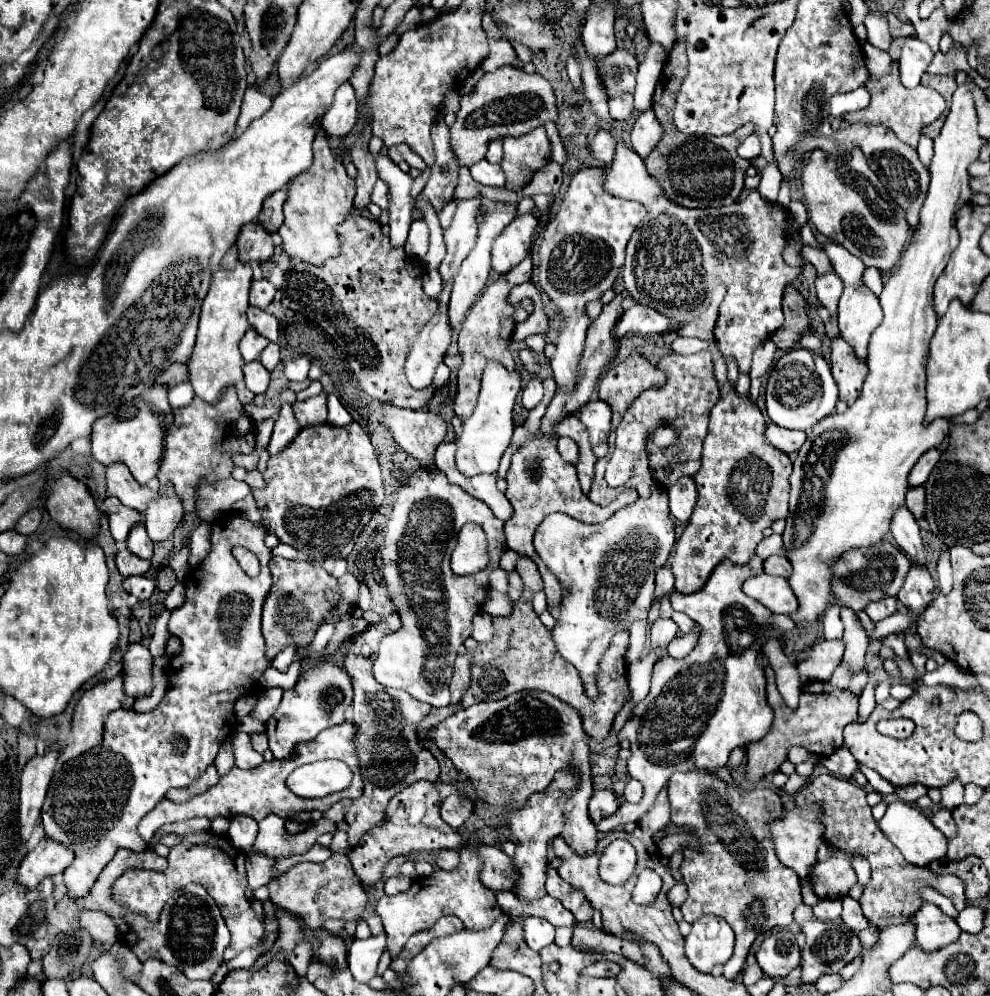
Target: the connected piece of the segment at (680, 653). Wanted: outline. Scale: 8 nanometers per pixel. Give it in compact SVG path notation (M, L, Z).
M692 630L690 634L686 634L686 636L682 636L682 638L668 644L668 656L684 658L696 646L696 642L698 642L698 634Z

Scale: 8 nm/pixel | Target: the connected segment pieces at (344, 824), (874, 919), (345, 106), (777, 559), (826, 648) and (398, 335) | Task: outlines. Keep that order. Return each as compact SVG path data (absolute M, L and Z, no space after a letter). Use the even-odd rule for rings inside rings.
M397 613L385 617L382 621L372 625L358 636L358 642L344 646L346 652L346 672L352 676L354 682L354 712L352 722L356 726L356 752L360 758L362 778L364 778L364 794L356 800L344 799L336 802L330 810L324 813L324 818L338 824L338 830L342 828L348 834L348 844L354 848L358 840L372 828L374 824L384 822L384 808L388 806L388 800L400 792L402 788L418 782L418 780L430 780L436 782L440 768L438 760L424 748L420 748L418 742L418 722L428 716L430 704L424 704L416 698L412 698L404 690L384 688L378 684L372 676L372 664L376 658L376 644L382 634L398 631L401 620Z
M822 774L804 784L804 788L796 794L796 806L806 806L806 804L818 804L822 808L822 820L824 820L824 838L830 846L844 848L846 852L856 852L864 856L870 862L872 868L872 880L866 884L862 898L858 900L862 906L864 916L868 918L870 924L874 924L878 930L884 930L888 926L900 924L908 920L910 916L916 914L920 908L920 888L930 886L938 890L940 894L948 896L956 910L960 912L966 906L964 898L964 884L958 880L958 876L946 874L946 876L936 876L930 868L920 868L912 866L900 856L898 848L892 846L888 838L876 828L876 820L872 818L872 810L866 802L866 790L858 786L856 782L848 778L838 778L834 774Z
M348 82L342 84L334 96L334 104L320 120L320 128L324 130L324 134L326 136L346 136L356 124L356 118L358 118L356 106L358 106L358 100L354 96L352 84ZM328 116L332 122L328 122Z
M770 556L764 560L764 572L772 574L772 576L788 578L792 572L792 564L784 556Z
M824 640L812 646L808 660L798 664L802 684L808 684L808 680L828 682L834 668L842 662L842 654L844 654L842 640Z
M350 214L338 226L338 236L342 252L340 256L328 260L324 266L292 262L292 268L286 272L286 282L282 288L282 306L292 312L304 314L334 338L340 350L344 350L348 364L366 394L380 402L390 402L398 408L420 410L434 396L434 390L414 390L404 376L404 362L410 352L412 340L420 332L420 328L432 318L432 312L436 312L436 302L428 298L422 290L420 262L408 258L402 248L394 250L390 246L390 240L382 234L380 222L364 218L362 214Z

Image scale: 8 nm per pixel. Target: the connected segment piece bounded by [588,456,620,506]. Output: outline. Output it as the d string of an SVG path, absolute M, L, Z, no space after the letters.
M608 456L598 458L598 462L596 462L596 472L594 472L594 480L592 480L592 488L590 488L590 494L588 494L588 498L590 498L594 504L598 504L598 506L610 504L610 502L618 496L618 492L620 492L620 488L610 488L610 486L604 482L606 462L608 462Z

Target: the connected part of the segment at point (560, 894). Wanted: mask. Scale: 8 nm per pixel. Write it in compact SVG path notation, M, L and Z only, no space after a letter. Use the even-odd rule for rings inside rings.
M548 868L548 880L546 880L546 892L552 896L552 898L558 898L558 900L564 900L564 896L568 896L568 892L572 892L572 886L568 882L564 882L554 868Z

